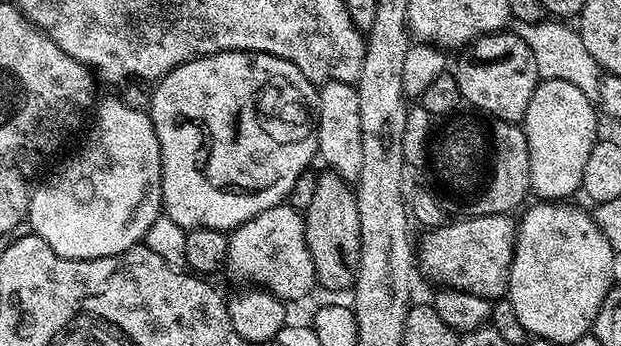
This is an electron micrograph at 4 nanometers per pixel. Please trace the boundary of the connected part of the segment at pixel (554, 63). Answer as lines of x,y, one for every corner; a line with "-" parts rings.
511,19
509,31
531,48
534,56
535,67
540,80
563,79
564,82
572,83
583,92
589,100
595,101
598,97
598,83
601,78
601,70
595,59
588,54
587,47
583,44
580,32
563,21
546,19
543,21
525,21

